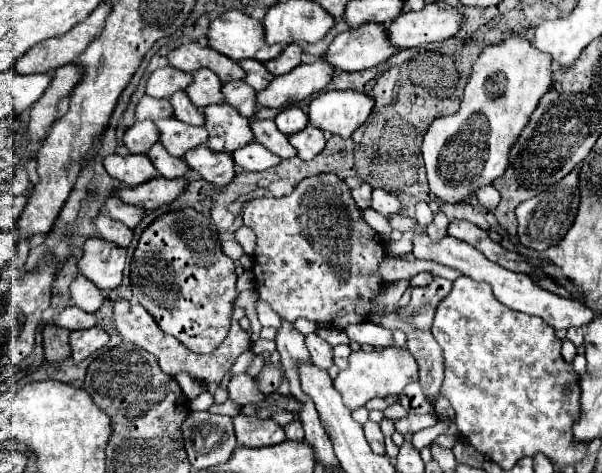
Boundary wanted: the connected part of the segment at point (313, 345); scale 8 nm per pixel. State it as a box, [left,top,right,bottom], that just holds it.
[306,333,334,369]

